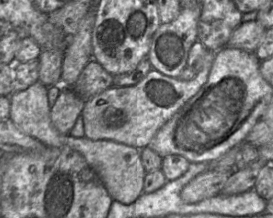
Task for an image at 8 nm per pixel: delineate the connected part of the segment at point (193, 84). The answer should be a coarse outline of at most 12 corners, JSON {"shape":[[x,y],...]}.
{"shape":[[151,69],[86,99],[86,138],[139,150],[208,79]]}

